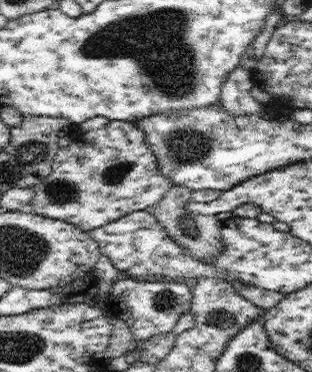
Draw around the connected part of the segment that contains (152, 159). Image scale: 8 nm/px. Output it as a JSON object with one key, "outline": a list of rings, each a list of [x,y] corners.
{"outline":[[[109,120],[102,128],[77,132],[77,137],[58,151],[51,167],[50,174],[34,187],[35,195],[29,208],[36,214],[68,222],[84,232],[98,229],[131,212],[149,210],[174,185],[157,166],[156,155],[148,148],[145,134],[134,122],[123,120]]]}

